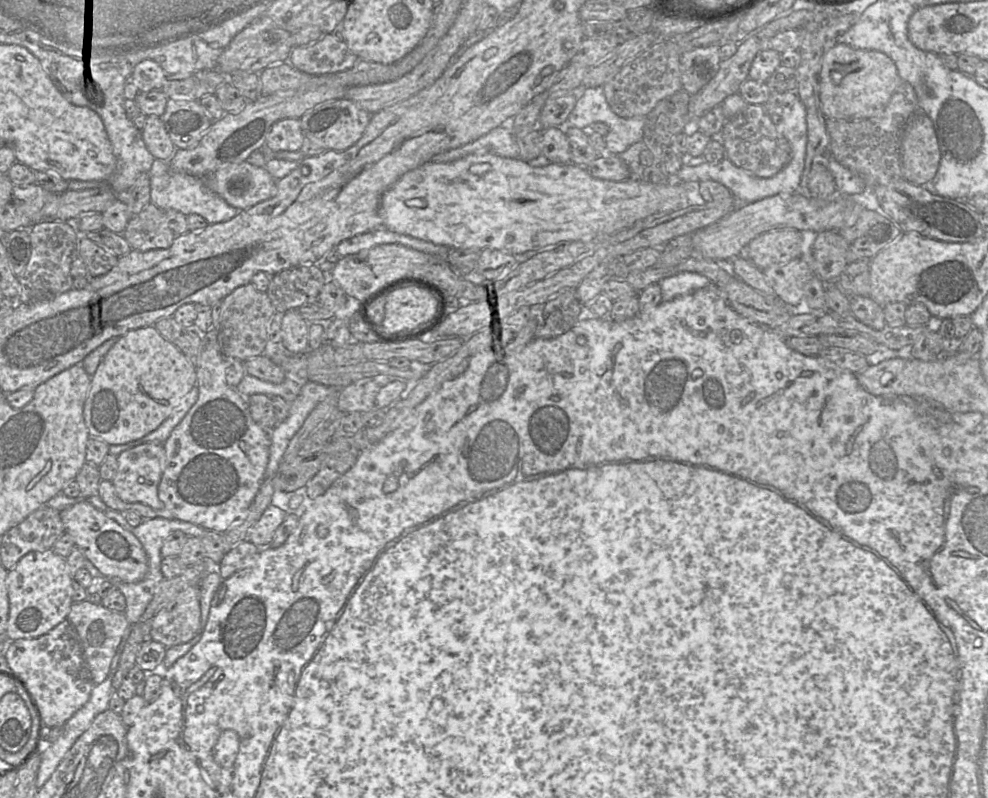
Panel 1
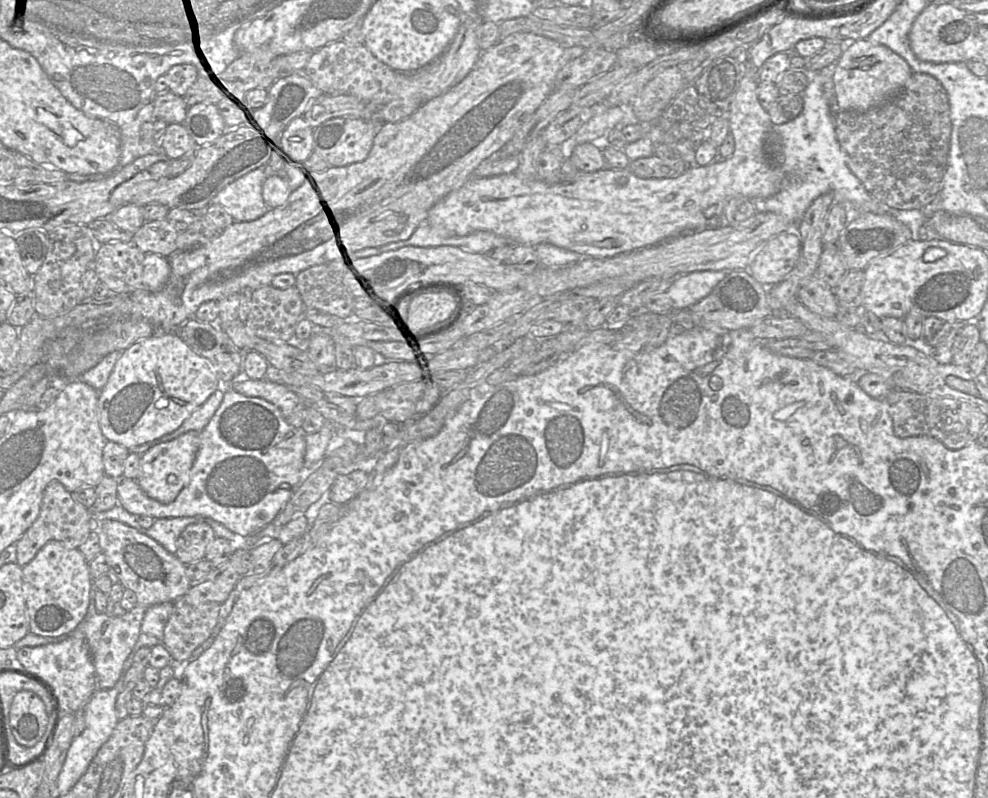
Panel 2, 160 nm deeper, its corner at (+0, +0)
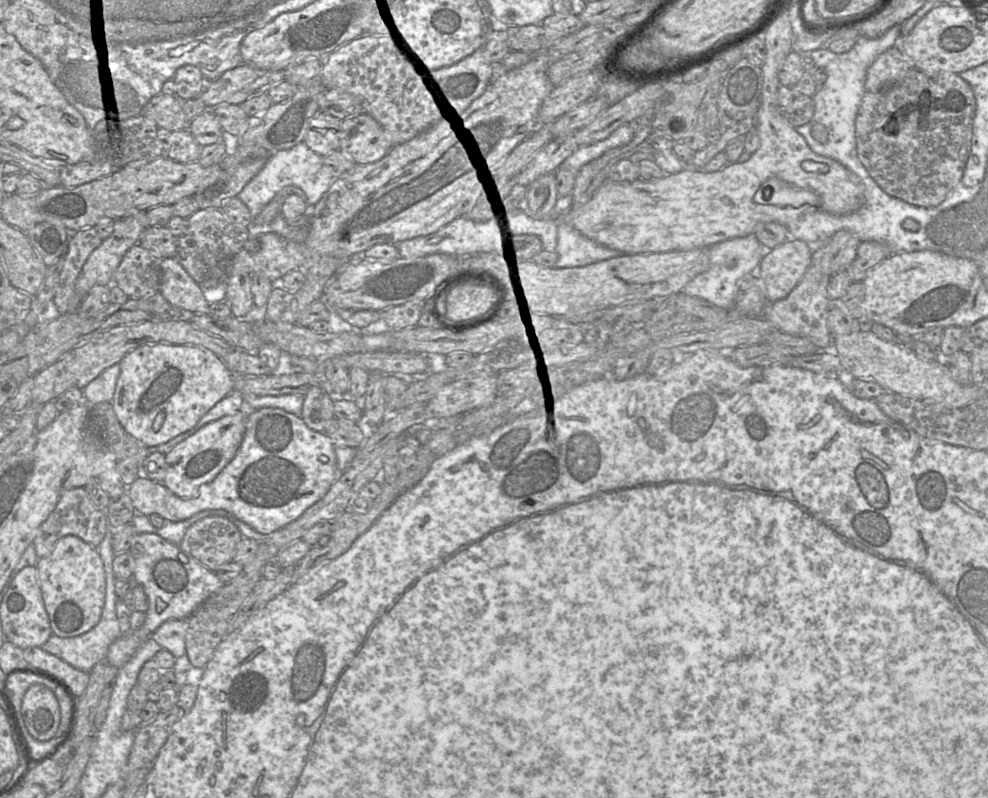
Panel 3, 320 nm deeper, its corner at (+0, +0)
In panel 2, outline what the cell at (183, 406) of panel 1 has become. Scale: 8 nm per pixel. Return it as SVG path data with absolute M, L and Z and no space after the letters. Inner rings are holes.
M224 387L215 391L200 407L198 407L175 431L156 440L129 448L130 453L142 455L151 447L162 442L168 442L191 431L200 432L210 421L220 406L224 395Z

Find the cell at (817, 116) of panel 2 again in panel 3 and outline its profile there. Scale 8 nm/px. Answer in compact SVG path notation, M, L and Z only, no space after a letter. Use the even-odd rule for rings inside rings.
M893 26L883 35L870 39L865 36L858 36L853 48L845 53L836 54L822 47L810 52L810 57L816 67L826 71L827 80L817 89L817 92L812 97L815 104L815 110L812 119L801 126L796 127L796 131L806 140L808 146L813 152L818 155L831 158L838 161L852 173L854 173L863 183L864 186L864 201L862 206L850 214L836 215L824 212L822 210L814 210L803 215L794 224L786 226L789 230L790 237L796 239L797 234L813 232L816 226L822 228L847 228L847 226L836 226L837 221L855 221L859 222L863 218L868 219L886 219L890 223L903 224L905 219L914 217L909 213L900 213L896 203L892 200L888 201L888 197L882 192L882 189L869 175L865 167L860 162L856 151L855 137L855 120L858 113L861 101L866 93L865 80L869 67L875 59L887 51L888 49L899 46L901 39L901 29L899 26ZM885 201L889 204L887 208L880 208L877 203Z

